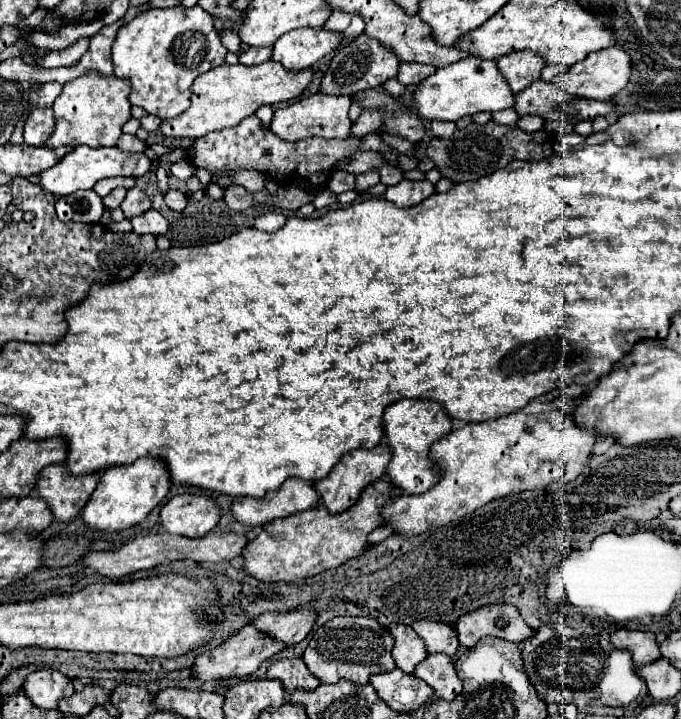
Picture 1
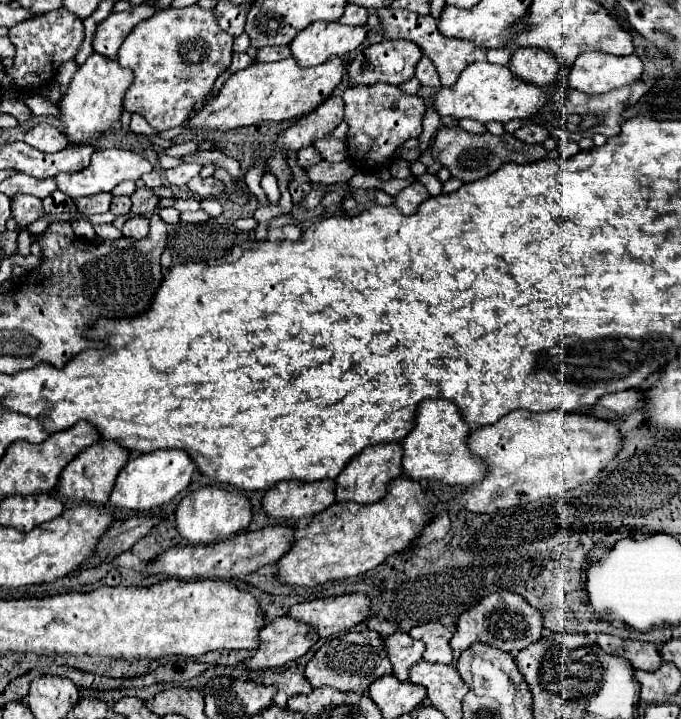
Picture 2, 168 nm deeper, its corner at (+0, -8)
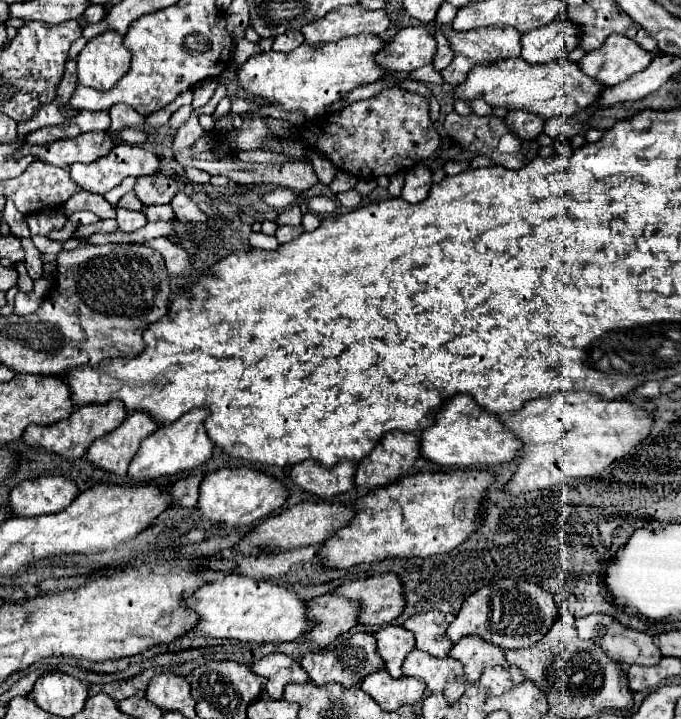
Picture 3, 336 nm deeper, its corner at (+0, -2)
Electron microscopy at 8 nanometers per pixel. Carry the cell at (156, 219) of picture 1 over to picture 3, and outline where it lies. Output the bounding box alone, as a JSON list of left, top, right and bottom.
[117,209,147,231]

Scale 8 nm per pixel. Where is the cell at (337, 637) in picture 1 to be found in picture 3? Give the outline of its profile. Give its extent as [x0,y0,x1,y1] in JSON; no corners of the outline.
[301,631,385,687]

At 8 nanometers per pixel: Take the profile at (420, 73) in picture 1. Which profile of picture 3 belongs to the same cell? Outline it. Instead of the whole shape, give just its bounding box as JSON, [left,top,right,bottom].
[431,35,451,71]

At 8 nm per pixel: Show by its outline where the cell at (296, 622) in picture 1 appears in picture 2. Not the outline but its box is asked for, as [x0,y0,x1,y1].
[289,593,373,637]

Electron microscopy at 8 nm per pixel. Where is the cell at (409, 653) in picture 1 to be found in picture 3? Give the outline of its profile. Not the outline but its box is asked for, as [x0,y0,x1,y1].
[375,625,415,677]

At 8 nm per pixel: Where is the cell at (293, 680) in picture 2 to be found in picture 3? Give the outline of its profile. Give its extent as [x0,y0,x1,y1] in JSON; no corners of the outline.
[253,653,309,699]

